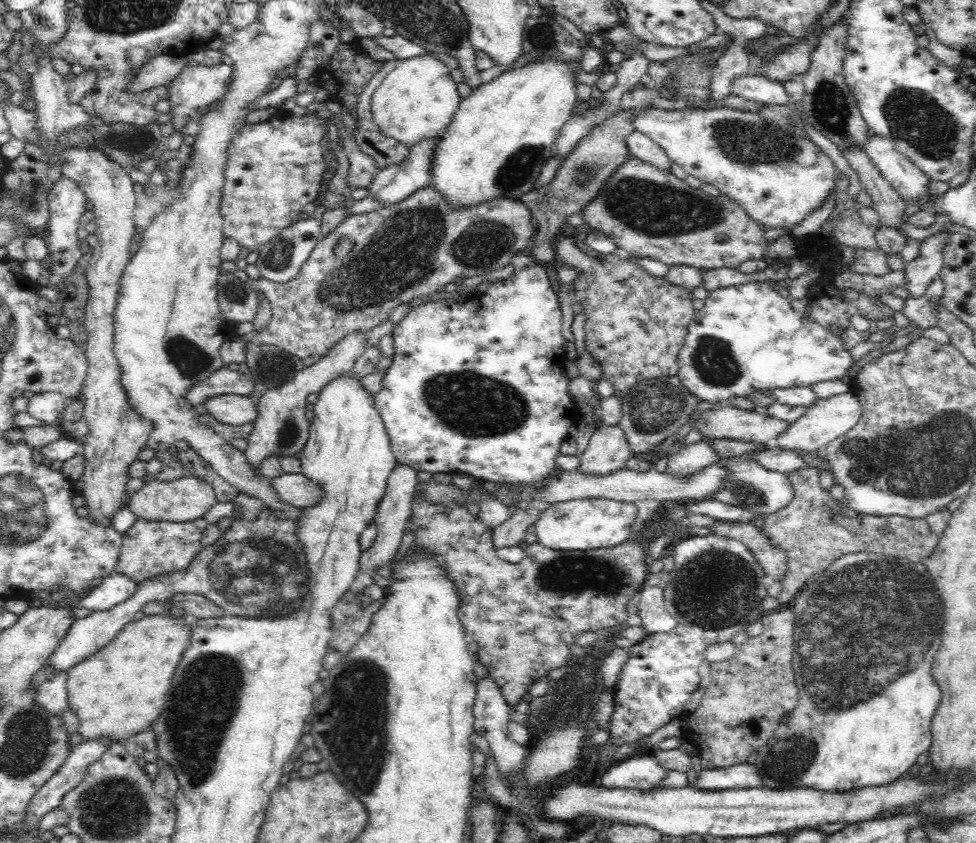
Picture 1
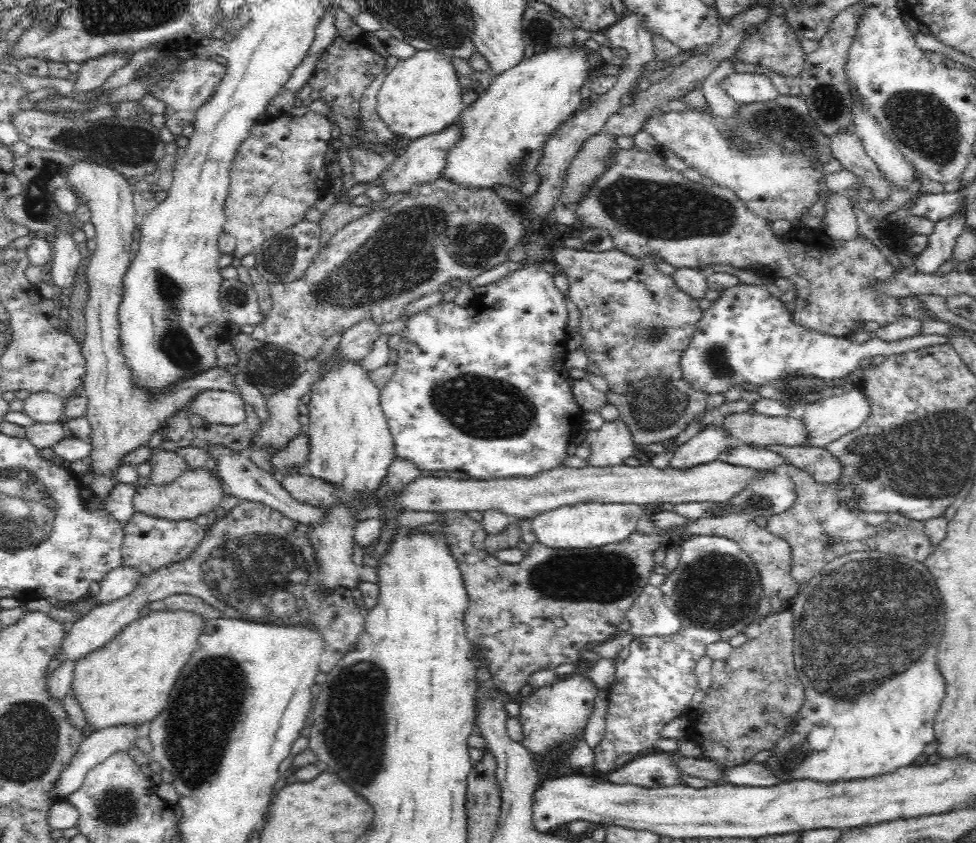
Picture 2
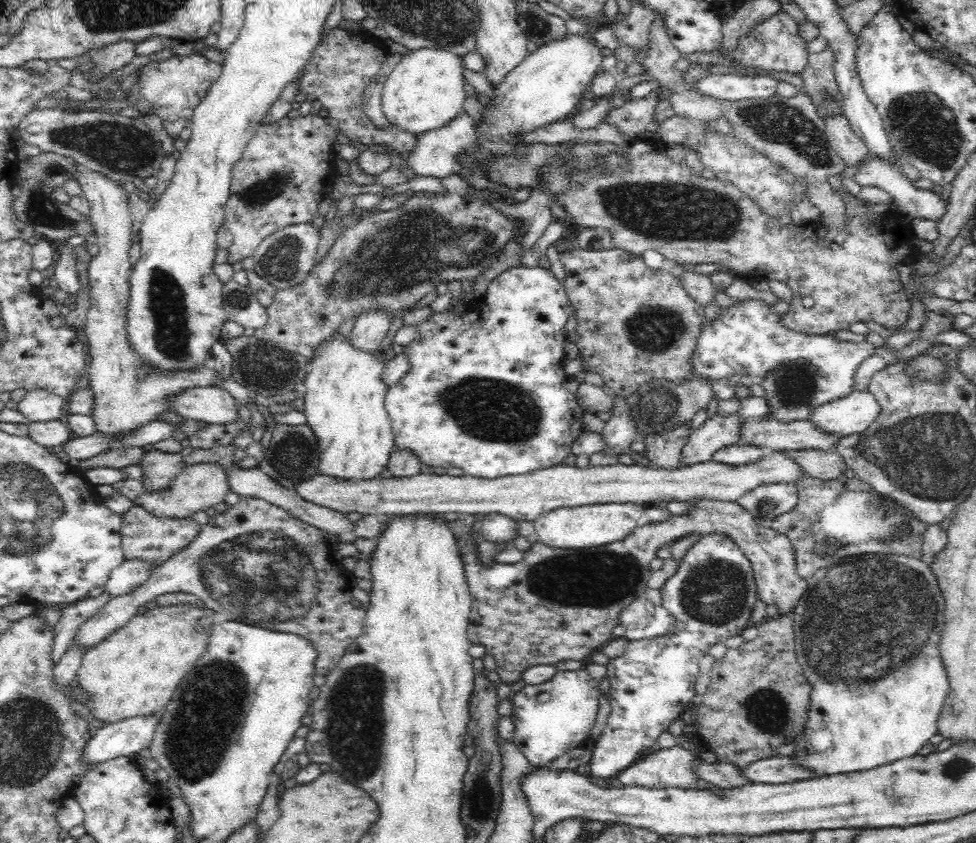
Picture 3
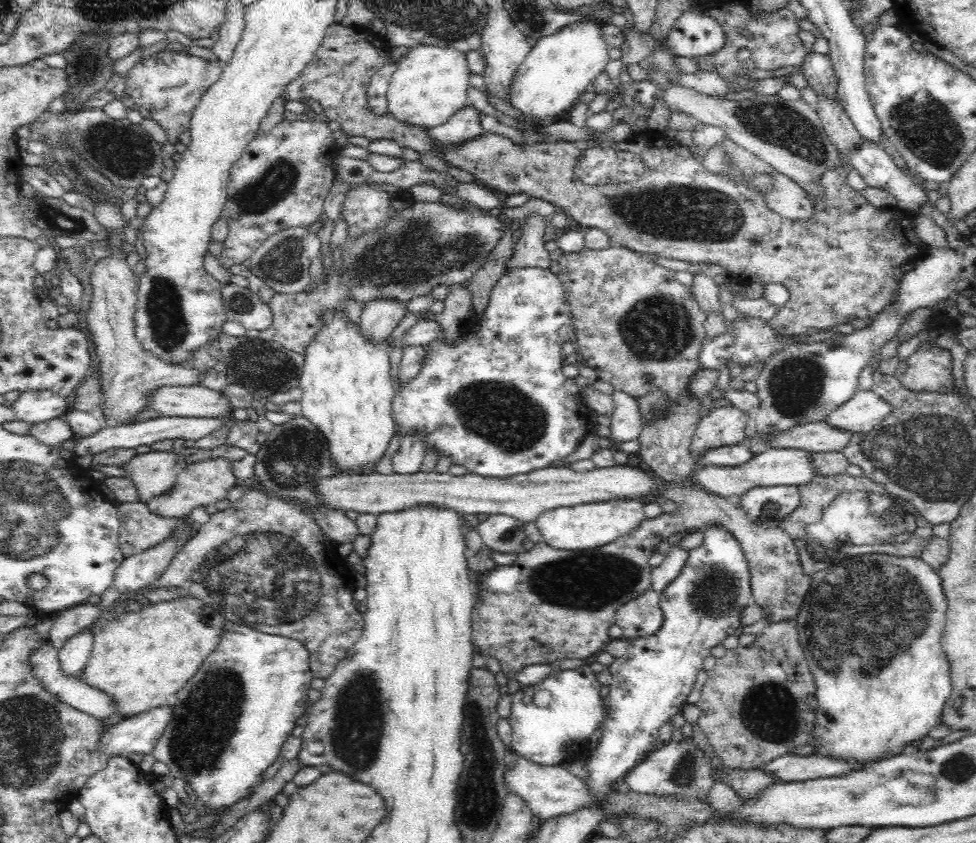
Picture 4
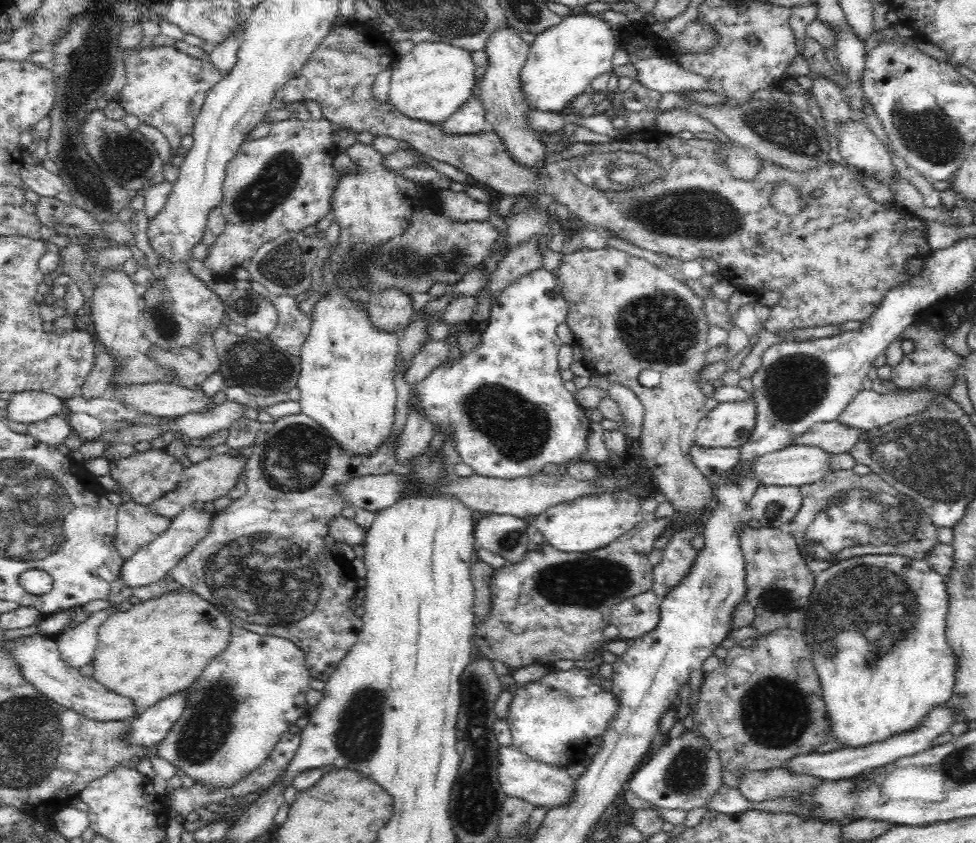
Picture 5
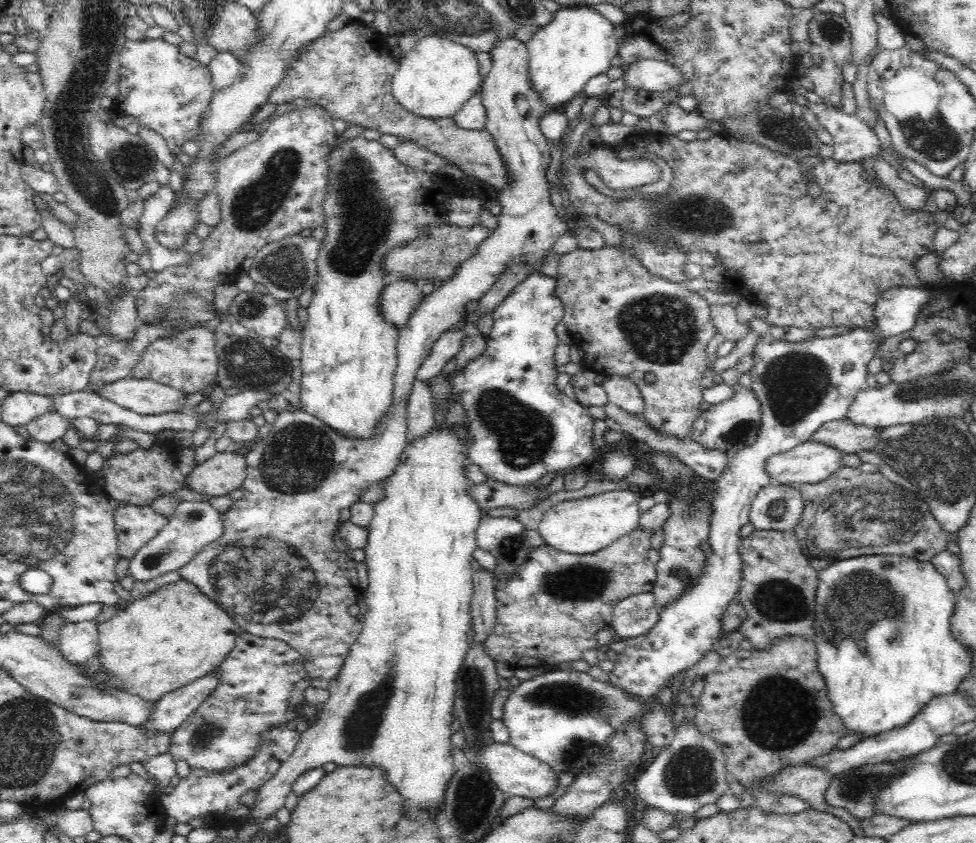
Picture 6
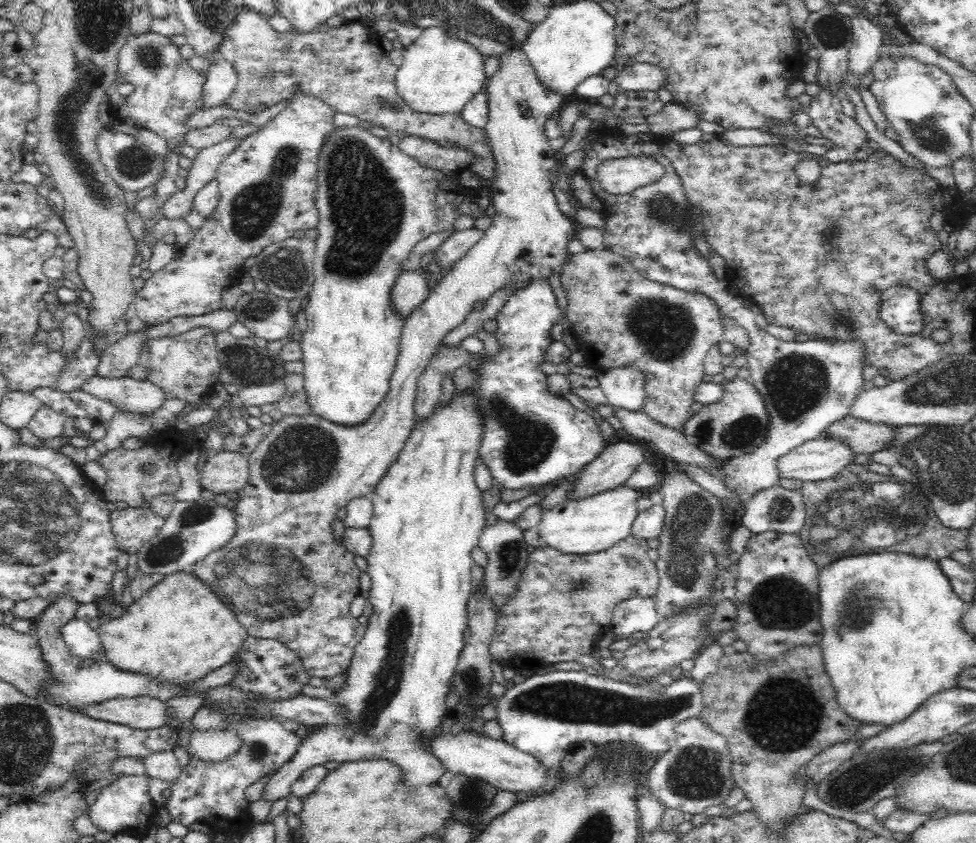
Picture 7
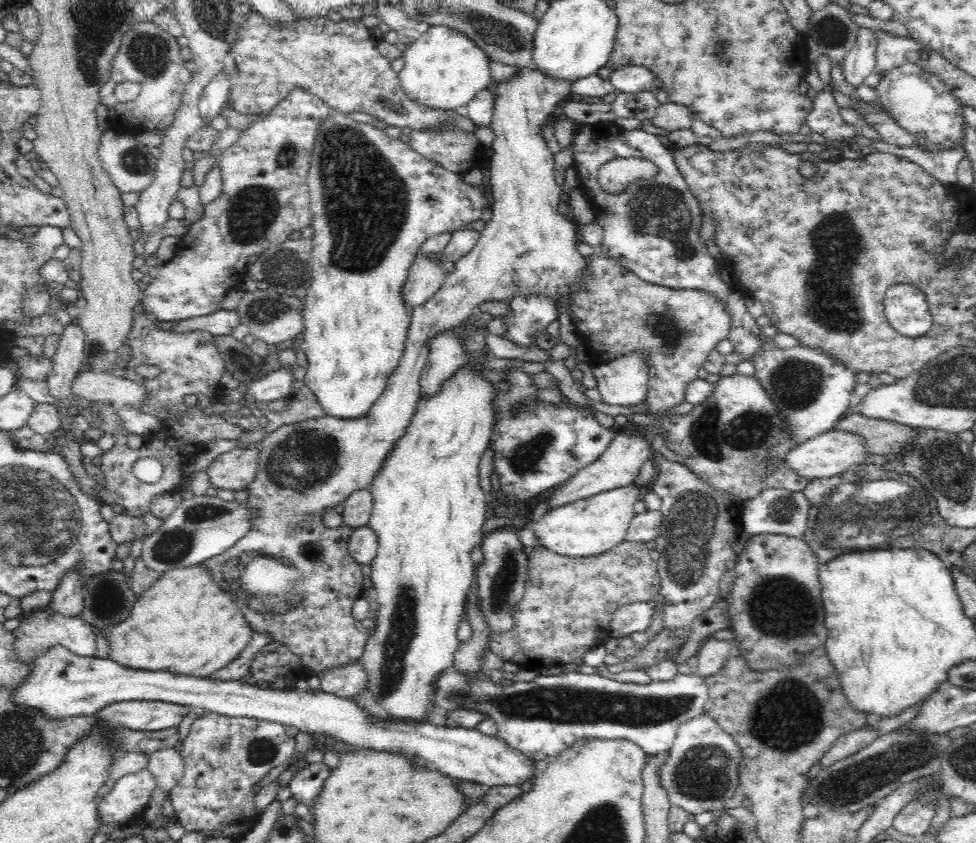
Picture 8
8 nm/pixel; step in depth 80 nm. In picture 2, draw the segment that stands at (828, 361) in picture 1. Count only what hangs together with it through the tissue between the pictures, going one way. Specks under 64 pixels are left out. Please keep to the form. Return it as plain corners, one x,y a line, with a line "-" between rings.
738,283
722,292
721,298
713,302
710,308
703,312
702,318
697,322
697,329
690,341
689,347
682,353
681,365
686,383
704,390
708,395
724,393
733,383
744,387
776,385
786,376
796,374
810,374
816,378
830,380
842,378
854,372
862,360
872,358
877,354
889,357
914,351
923,346
932,346
949,343
949,334
914,335
897,341
884,341
880,338
869,339
864,343
852,344
848,336
837,337
827,335
814,329
806,329
796,325
790,317
790,312
784,309
784,303
772,296
764,286

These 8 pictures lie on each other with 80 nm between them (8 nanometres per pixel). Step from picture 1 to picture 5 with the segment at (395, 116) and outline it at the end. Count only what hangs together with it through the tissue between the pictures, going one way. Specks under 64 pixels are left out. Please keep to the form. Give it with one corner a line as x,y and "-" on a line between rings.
423,41
400,58
390,78
389,99
404,116
428,123
448,120
470,97
478,85
472,54
446,43

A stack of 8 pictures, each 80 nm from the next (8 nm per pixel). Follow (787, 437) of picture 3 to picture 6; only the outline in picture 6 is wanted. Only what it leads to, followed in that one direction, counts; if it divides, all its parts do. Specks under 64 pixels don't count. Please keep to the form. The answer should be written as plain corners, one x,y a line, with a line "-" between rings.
848,418
824,424
812,436
814,442
828,444
828,446
844,454
854,454
876,448
882,429
856,425

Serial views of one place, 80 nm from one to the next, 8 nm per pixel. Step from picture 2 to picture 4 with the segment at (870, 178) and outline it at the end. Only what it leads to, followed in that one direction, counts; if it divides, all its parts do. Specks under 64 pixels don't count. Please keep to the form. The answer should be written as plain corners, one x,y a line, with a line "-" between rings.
818,94
816,111
821,118
823,129
831,143
839,150
842,157
850,154
852,146
860,142
860,133
844,107
837,101
837,96

